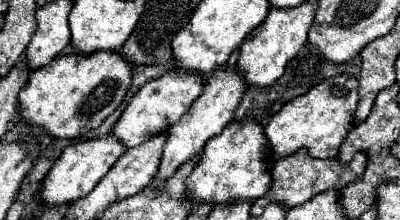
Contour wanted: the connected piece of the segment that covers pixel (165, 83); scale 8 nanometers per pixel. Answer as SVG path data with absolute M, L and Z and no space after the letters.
M166 71L162 77L144 83L138 93L128 101L128 107L120 115L120 119L112 125L112 135L124 143L124 147L138 147L140 143L152 139L158 133L166 133L194 103L194 99L202 93L202 77L194 73L182 71Z

